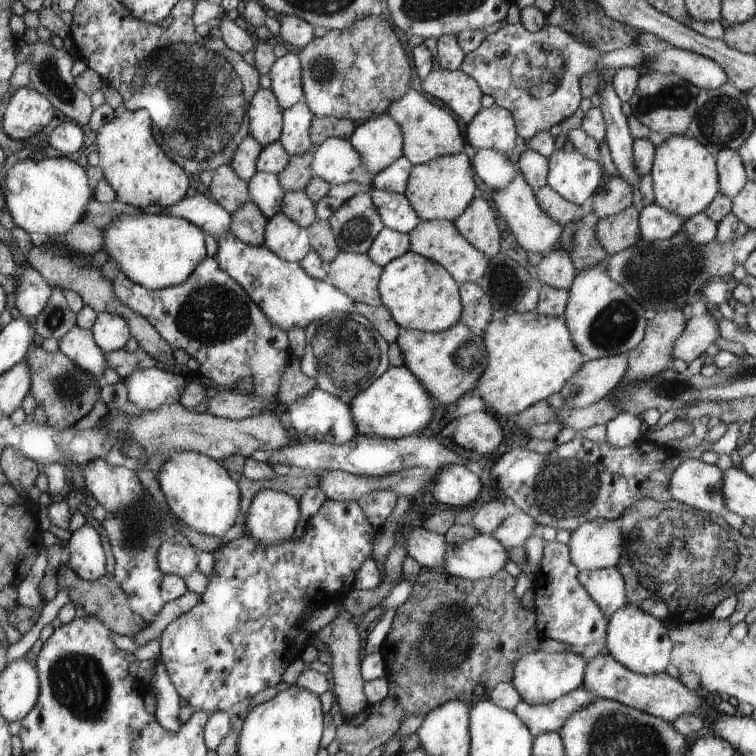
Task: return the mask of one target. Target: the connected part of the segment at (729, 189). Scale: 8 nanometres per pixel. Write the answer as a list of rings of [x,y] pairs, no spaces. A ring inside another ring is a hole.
[[[721,150],[718,158],[720,195],[732,200],[747,181],[745,166],[738,151]]]

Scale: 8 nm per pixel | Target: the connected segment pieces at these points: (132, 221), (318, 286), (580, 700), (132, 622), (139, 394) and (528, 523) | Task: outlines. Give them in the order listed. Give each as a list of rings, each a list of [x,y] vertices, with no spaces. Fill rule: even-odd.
[[[142,213],[136,216],[114,216],[113,223],[103,228],[102,249],[105,250],[110,260],[119,265],[119,269],[132,282],[148,289],[166,289],[186,281],[202,264],[203,258],[208,258],[204,234],[203,229],[195,223],[172,215],[145,215]]]
[[[230,231],[223,232],[217,238],[217,252],[215,258],[218,264],[224,269],[233,279],[240,283],[244,290],[248,290],[248,294],[252,294],[252,299],[264,310],[264,314],[268,318],[272,318],[272,322],[282,328],[282,330],[289,331],[292,328],[302,327],[305,329],[308,324],[322,318],[331,312],[353,312],[355,302],[341,291],[339,287],[332,286],[326,280],[312,278],[311,275],[303,269],[300,263],[291,263],[286,259],[281,259],[279,255],[272,252],[265,245],[250,246],[248,243],[242,242],[236,238],[235,234]]]
[[[580,687],[570,694],[539,705],[521,700],[515,706],[515,713],[528,726],[532,736],[542,733],[557,732],[570,720],[576,712],[598,699],[584,687]]]
[[[62,565],[57,568],[56,580],[58,591],[65,588],[72,603],[76,604],[76,606],[82,606],[91,617],[97,617],[102,620],[116,634],[133,637],[149,625],[141,616],[131,610],[127,594],[113,574],[108,573],[100,577],[98,581],[86,581],[79,578],[70,567]]]
[[[150,367],[134,369],[123,383],[127,386],[127,399],[141,411],[174,405],[187,385],[180,375]]]
[[[525,512],[508,516],[502,525],[495,530],[492,538],[499,540],[506,548],[523,546],[530,535],[542,536],[542,527],[532,515]]]

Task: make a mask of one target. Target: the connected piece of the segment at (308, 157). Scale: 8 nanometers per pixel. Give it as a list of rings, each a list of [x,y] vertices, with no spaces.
[[[304,153],[291,156],[289,163],[279,172],[279,182],[285,192],[303,191],[314,180],[311,164],[314,154]]]

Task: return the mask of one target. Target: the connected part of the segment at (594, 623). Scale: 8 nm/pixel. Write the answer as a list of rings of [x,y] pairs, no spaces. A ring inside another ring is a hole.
[[[556,540],[548,541],[543,548],[543,557],[529,594],[531,607],[540,620],[541,638],[552,638],[572,646],[606,641],[608,618],[579,581],[580,570],[571,561],[570,552],[567,544]]]

